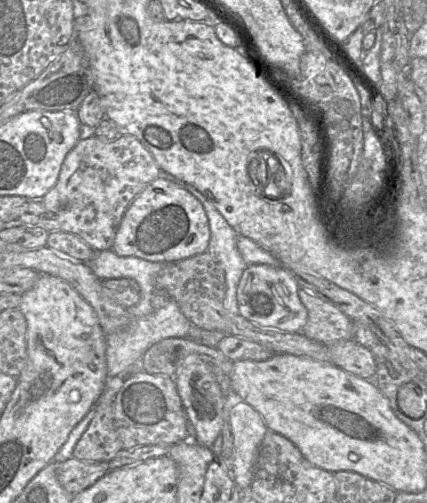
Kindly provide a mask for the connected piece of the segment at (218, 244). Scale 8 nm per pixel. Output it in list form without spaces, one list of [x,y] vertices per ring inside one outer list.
[[[160,171],[160,177],[186,189],[203,205],[208,217],[210,230],[207,253],[222,266],[225,272],[226,293],[224,297],[224,308],[231,314],[239,314],[237,288],[239,280],[248,265],[243,260],[237,247],[238,234],[227,223],[213,203],[193,185],[165,171]]]

